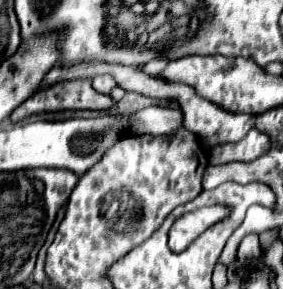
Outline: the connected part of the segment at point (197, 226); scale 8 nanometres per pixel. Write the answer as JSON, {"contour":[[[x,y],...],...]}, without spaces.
{"contour":[[[209,206],[209,208],[189,212],[181,220],[175,222],[175,230],[205,230],[205,228],[221,222],[225,218],[227,210],[229,210],[227,206]]]}

